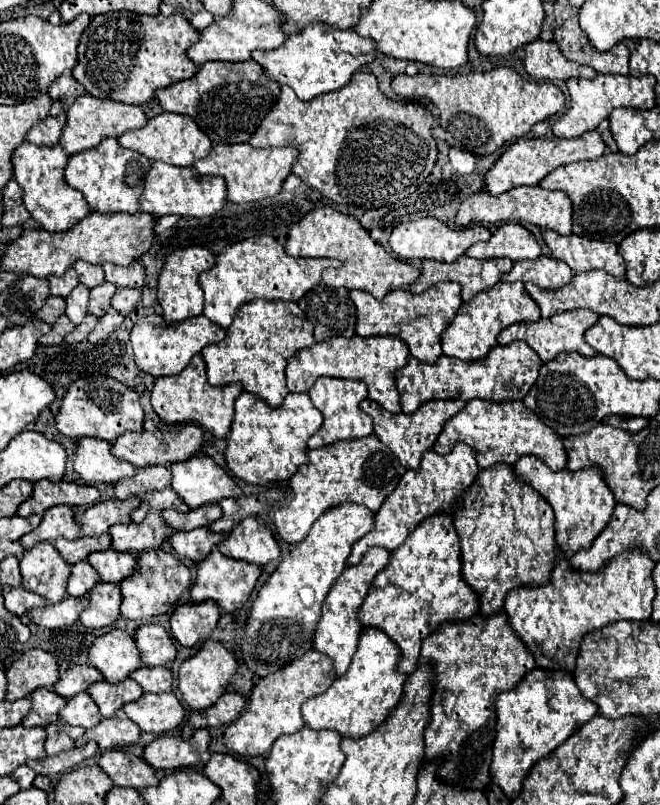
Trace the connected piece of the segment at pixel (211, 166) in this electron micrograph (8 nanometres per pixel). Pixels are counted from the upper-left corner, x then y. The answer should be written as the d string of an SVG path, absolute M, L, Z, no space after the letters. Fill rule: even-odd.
M249 143L215 145L209 157L195 161L195 169L199 175L221 175L227 181L229 201L249 203L249 201L259 201L259 199L277 195L281 191L283 181L291 173L291 167L293 167L297 157L299 157L299 151L295 151L293 147L255 149Z

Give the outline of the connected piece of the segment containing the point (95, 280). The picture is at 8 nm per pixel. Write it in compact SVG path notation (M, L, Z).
M77 261L73 265L73 269L77 271L79 275L79 281L83 285L87 285L89 289L95 287L95 285L101 285L105 281L105 275L103 275L103 267L101 265L91 265L87 261Z

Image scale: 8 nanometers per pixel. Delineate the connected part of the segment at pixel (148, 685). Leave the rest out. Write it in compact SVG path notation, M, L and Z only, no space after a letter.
M139 667L129 677L147 693L165 693L171 691L173 685L173 673L167 667Z

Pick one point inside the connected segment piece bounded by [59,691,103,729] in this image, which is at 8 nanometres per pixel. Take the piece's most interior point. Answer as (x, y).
(80, 710)

